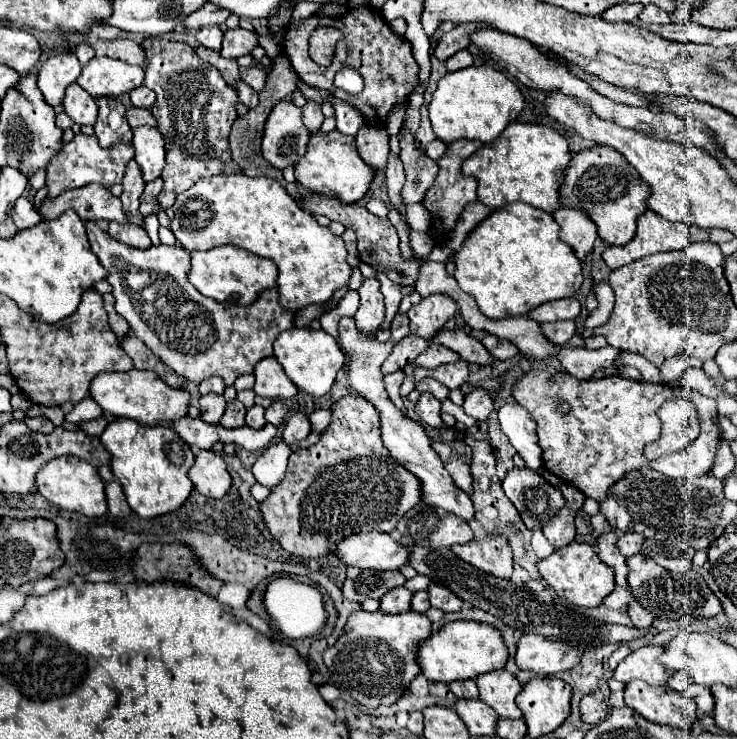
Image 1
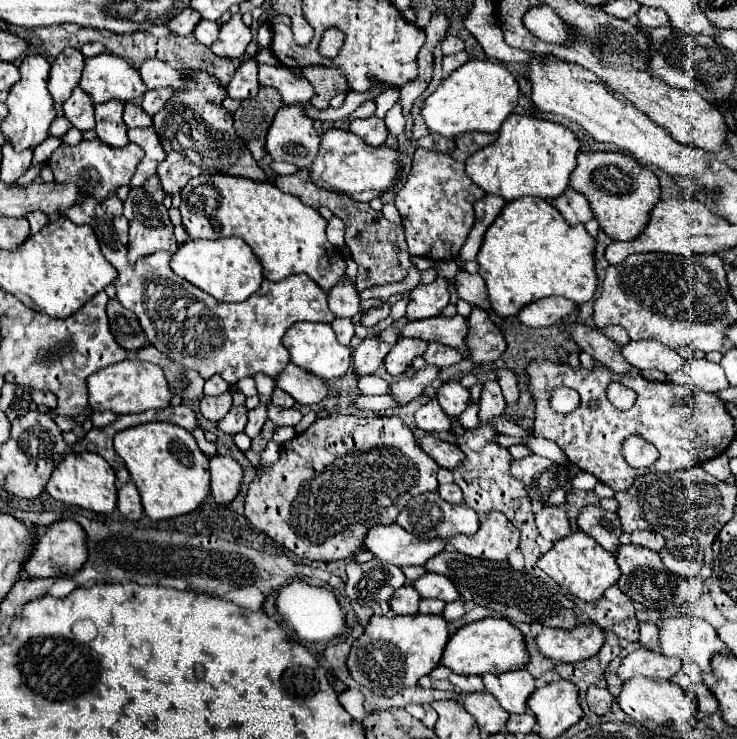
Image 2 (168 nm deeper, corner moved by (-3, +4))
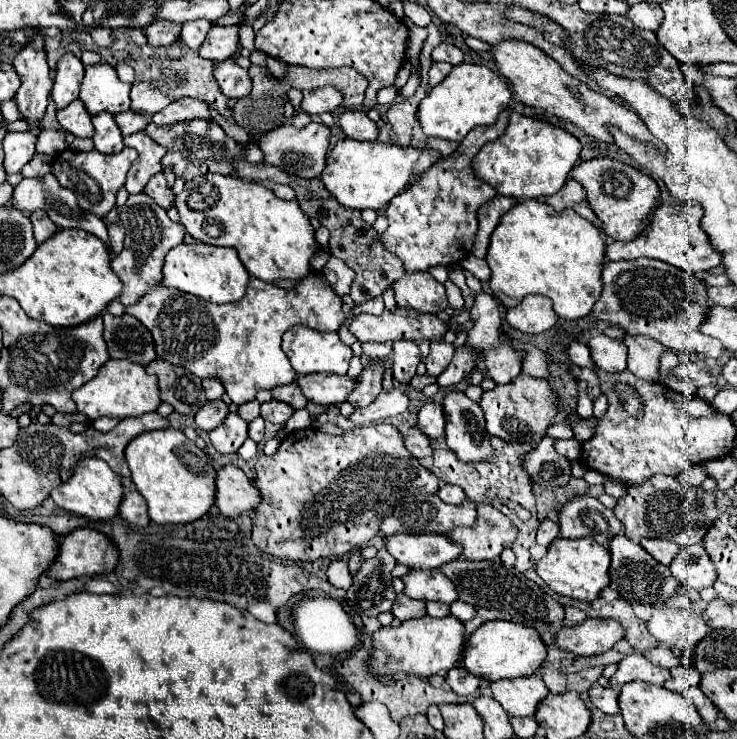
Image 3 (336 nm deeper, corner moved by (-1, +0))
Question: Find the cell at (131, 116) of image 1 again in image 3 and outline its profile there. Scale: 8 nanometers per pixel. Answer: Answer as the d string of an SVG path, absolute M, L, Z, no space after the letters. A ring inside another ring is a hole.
M137 111L117 113L115 121L117 121L117 125L119 125L123 135L133 135L133 133L143 131L147 127L147 117L143 113L137 113Z

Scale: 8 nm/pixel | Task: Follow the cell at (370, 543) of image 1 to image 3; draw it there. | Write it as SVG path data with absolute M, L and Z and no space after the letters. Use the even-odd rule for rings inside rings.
M393 535L387 539L387 551L397 563L415 569L437 569L463 555L461 545L447 535Z

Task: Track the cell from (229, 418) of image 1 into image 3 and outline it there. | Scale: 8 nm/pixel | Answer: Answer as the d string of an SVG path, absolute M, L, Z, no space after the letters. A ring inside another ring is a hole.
M231 413L223 425L209 433L209 439L219 453L237 453L247 439L247 423L237 413Z

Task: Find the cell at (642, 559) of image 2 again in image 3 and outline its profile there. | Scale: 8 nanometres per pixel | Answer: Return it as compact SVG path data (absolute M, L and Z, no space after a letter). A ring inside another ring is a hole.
M615 535L609 543L609 553L611 553L611 567L609 567L609 577L611 577L611 589L619 593L623 601L629 603L647 603L655 605L657 601L667 601L679 581L673 577L667 565L657 563L639 543L627 539L625 535Z

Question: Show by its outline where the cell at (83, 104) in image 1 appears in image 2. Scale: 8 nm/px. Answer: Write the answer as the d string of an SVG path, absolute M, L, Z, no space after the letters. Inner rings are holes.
M81 87L73 89L73 95L65 101L63 111L65 111L65 117L71 119L73 127L77 127L81 131L87 131L87 129L95 127L93 101Z

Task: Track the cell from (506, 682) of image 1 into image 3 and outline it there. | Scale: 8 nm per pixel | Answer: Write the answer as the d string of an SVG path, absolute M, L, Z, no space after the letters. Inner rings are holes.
M535 675L493 681L491 691L511 717L533 717L537 705L549 695L547 685Z

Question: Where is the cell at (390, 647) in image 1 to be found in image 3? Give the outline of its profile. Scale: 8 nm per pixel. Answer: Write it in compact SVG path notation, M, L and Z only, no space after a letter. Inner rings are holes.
M429 615L421 619L403 621L399 627L381 627L373 635L373 659L369 661L369 671L385 683L393 683L399 671L429 677L435 673L447 673L461 661L461 653L467 641L465 627L453 615L443 619L433 619Z

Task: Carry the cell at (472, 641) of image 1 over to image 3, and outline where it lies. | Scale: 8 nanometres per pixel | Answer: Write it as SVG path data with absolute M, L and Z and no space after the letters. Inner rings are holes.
M487 621L467 639L461 665L481 679L497 681L533 675L543 665L545 659L547 659L547 645L539 637L537 629L513 621Z

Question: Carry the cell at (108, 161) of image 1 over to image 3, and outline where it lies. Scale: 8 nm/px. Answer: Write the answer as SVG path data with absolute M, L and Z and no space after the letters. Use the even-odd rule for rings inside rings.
M125 147L117 155L101 155L99 151L93 149L83 155L83 163L81 163L81 153L65 149L65 153L59 153L53 159L51 167L53 167L53 175L57 177L61 187L75 193L83 211L89 211L97 217L105 217L115 207L115 193L125 185L125 175L129 171L129 165L135 159L137 159L137 151L129 149L129 147Z

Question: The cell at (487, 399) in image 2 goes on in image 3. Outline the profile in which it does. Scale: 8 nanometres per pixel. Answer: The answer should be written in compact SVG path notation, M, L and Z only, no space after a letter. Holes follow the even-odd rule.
M519 373L513 381L505 385L497 385L491 391L485 391L479 401L485 419L487 431L503 441L517 441L517 443L537 443L545 437L547 427L553 423L553 417L559 413L559 399L551 389L549 381L535 379L525 373Z

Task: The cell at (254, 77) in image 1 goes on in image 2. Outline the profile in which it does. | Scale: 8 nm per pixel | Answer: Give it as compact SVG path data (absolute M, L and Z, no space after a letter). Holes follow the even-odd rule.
M259 63L259 85L275 87L281 93L285 105L309 103L309 99L313 95L313 87L309 85L309 81L295 77L291 73L291 69L287 69L285 65L271 67L271 65Z

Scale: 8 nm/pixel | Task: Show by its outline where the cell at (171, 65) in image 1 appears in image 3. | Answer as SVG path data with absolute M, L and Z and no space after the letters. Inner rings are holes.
M191 121L185 125L165 125L165 127L149 123L145 127L145 133L167 149L167 155L163 157L163 167L171 167L175 175L183 177L185 181L203 173L233 175L231 161L233 157L241 155L241 145L237 145L231 137L227 137L219 123L213 125L209 121Z

